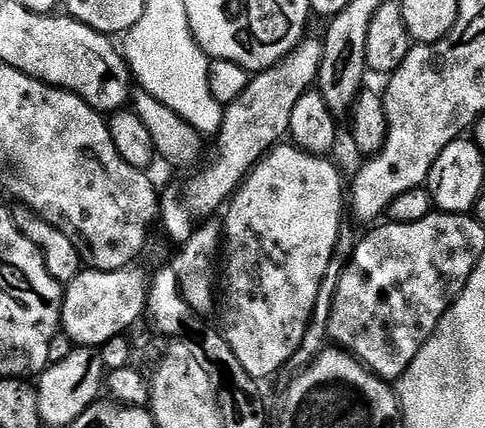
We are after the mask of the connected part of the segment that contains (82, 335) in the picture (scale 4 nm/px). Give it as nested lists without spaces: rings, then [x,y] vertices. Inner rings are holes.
[[[86,268],[65,283],[61,329],[78,346],[101,348],[117,334],[126,334],[138,317],[147,313],[148,278],[138,268],[96,270]]]

